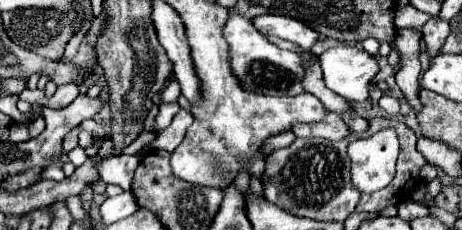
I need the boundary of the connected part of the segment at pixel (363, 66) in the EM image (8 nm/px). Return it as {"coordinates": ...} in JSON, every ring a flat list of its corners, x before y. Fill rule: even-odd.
{"coordinates":[[358,46,330,48,320,56,324,82,350,102,364,102,380,66,374,56]]}

